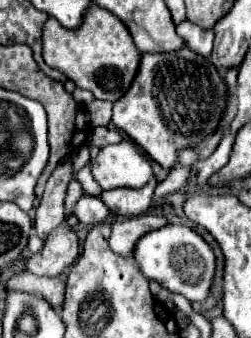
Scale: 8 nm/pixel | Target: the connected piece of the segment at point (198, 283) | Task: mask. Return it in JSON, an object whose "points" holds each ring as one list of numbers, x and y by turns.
{"points":[[165,225,147,233,135,247,135,261,147,279,159,281,173,293,181,293,189,301,205,301,209,297,215,275,215,253,209,243,185,225]]}

